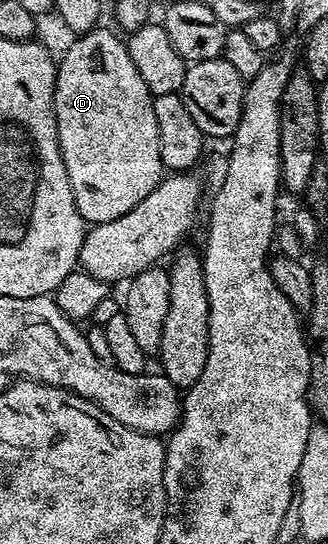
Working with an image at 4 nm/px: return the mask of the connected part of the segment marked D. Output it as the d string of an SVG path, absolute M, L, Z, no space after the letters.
M97 27L79 34L73 41L76 42L65 51L64 58L59 58L56 67L56 134L70 179L72 200L85 222L101 225L138 207L161 181L165 167L158 155L158 119L154 119L152 92L142 83L142 75L134 68L128 46L121 38L119 41L110 30Z

